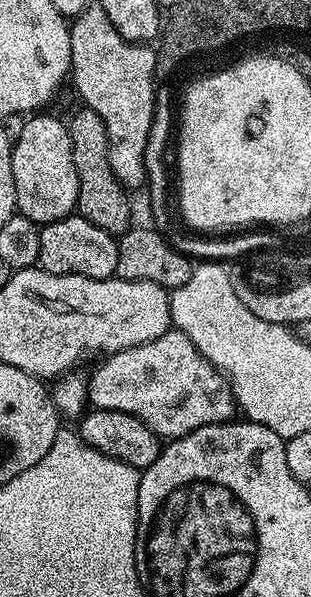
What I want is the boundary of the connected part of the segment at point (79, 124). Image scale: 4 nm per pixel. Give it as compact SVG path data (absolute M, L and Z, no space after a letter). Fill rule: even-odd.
M80 107L72 118L67 118L66 124L70 143L74 147L74 167L78 171L76 209L79 216L94 223L94 227L102 227L102 231L107 233L113 235L127 233L133 224L132 205L128 202L130 193L120 184L114 171L110 171L108 136L106 135L106 123L102 123L102 115L98 115L87 107Z

